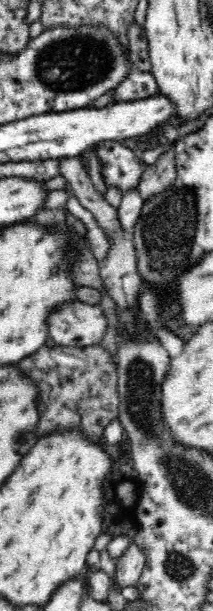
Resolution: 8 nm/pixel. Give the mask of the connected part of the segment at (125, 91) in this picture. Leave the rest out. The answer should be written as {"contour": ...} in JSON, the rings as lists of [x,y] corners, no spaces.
{"contour":[[[132,71],[130,74],[119,82],[114,88],[114,94],[111,104],[114,102],[134,102],[134,100],[144,100],[154,96],[159,92],[159,88],[150,72]]]}

